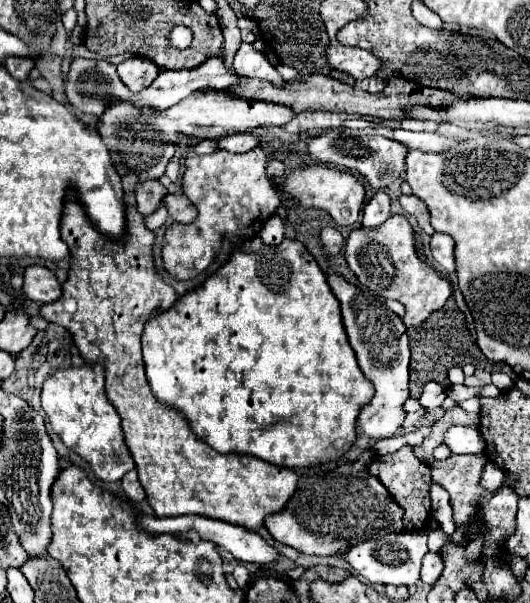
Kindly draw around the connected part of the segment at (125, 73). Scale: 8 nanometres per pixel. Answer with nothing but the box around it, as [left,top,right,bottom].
[118,57,160,91]

